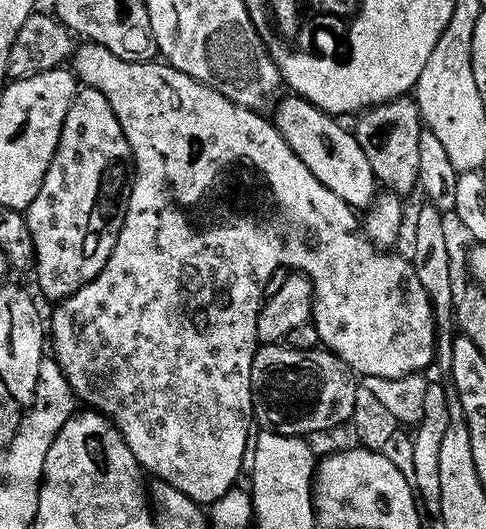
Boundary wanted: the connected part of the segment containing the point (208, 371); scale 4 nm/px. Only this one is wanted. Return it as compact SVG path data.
M82 43L74 51L71 61L72 71L84 87L99 90L107 102L111 102L111 110L119 118L119 126L123 126L123 134L127 134L127 142L133 148L133 162L136 179L133 181L133 193L129 199L127 218L123 222L123 230L119 234L119 242L99 278L95 278L76 296L60 301L53 312L51 320L51 352L57 365L63 370L67 382L71 386L74 397L81 400L86 409L101 413L109 423L116 426L121 437L131 446L131 454L141 464L142 469L150 477L175 486L187 498L196 504L212 506L223 498L228 491L238 487L241 471L246 471L247 457L251 452L251 435L249 423L254 423L253 387L251 374L253 363L257 357L259 341L257 338L257 319L267 296L269 280L277 272L292 270L306 276L313 284L313 314L311 323L319 330L322 345L343 361L358 377L401 380L424 373L424 368L433 364L433 348L438 347L439 333L437 317L433 315L433 304L429 301L423 282L419 282L419 274L415 274L412 263L397 254L386 254L376 244L372 244L363 231L362 221L358 213L339 194L331 194L307 166L287 146L287 142L279 134L276 123L272 119L264 120L261 112L252 112L250 108L240 108L235 102L223 98L214 88L200 84L195 78L170 68L164 62L136 64L123 62L123 58L115 58L111 50L98 44Z

